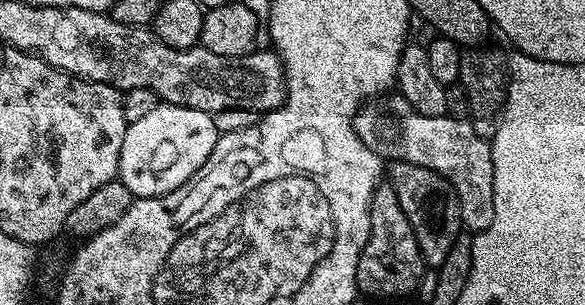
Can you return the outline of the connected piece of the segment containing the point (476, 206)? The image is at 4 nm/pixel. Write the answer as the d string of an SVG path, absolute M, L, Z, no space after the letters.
M409 103L367 104L353 119L355 133L383 160L412 162L440 174L454 190L464 227L471 232L487 230L493 224L493 156L491 143L473 132L470 121L462 118L421 116Z

